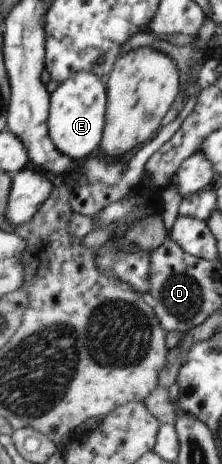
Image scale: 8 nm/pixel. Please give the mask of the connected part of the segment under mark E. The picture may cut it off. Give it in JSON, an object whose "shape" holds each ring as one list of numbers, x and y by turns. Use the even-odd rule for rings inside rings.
{"shape":[[80,71,59,84,51,93,49,131,52,141,62,153,76,161,95,155,104,137,107,120,108,85,92,71]]}

